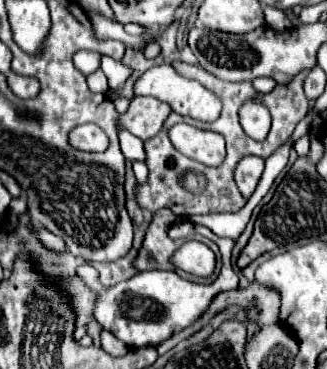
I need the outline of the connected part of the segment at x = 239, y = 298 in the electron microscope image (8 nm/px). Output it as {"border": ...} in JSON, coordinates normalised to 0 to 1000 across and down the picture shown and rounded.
{"border":[[[768,762],[749,783],[670,794],[657,805],[657,816],[645,821],[645,832],[621,848],[621,859],[590,886],[560,892],[535,913],[523,913],[511,924],[511,940],[535,940],[547,924],[596,908],[615,886],[627,886],[639,875],[639,864],[651,864],[670,843],[682,843],[700,827],[737,827],[755,848],[755,864],[768,864],[792,886],[804,886],[817,875],[853,875],[853,832],[859,832],[853,789],[841,789],[835,778],[798,772],[786,762]]]}

